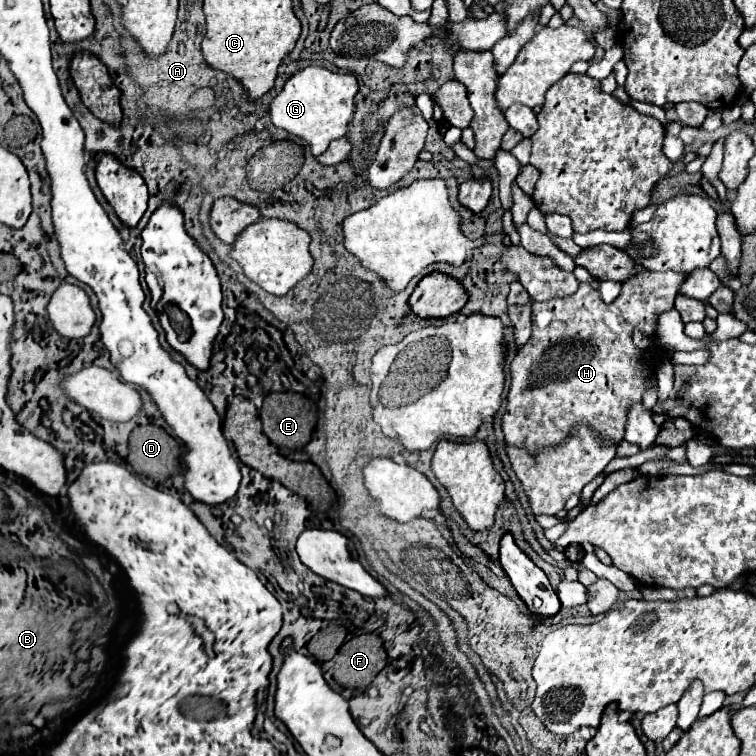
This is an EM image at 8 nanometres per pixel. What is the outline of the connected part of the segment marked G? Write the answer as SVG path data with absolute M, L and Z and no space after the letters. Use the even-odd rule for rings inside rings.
M306 66L290 76L282 92L270 104L272 124L286 132L304 138L312 146L312 154L320 156L328 150L332 140L348 134L348 124L354 114L354 96L358 92L358 80L354 74L340 74L322 66Z

